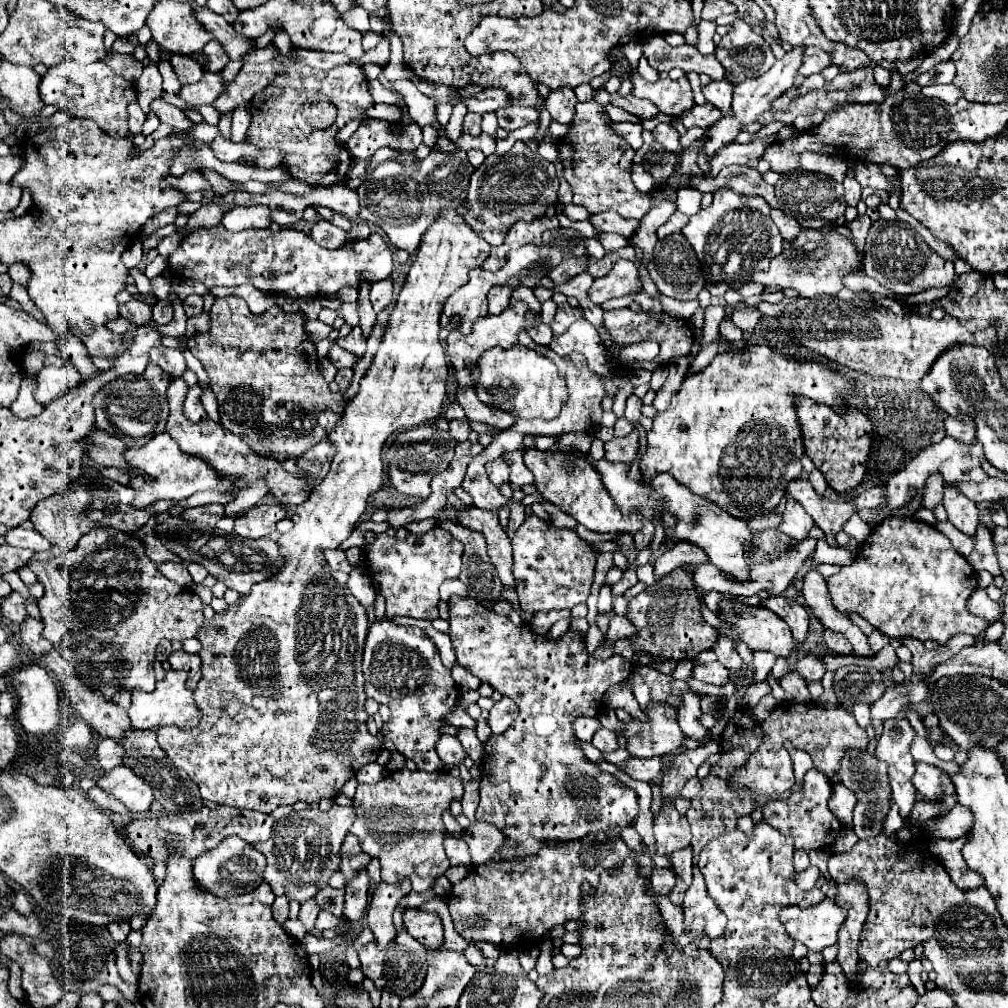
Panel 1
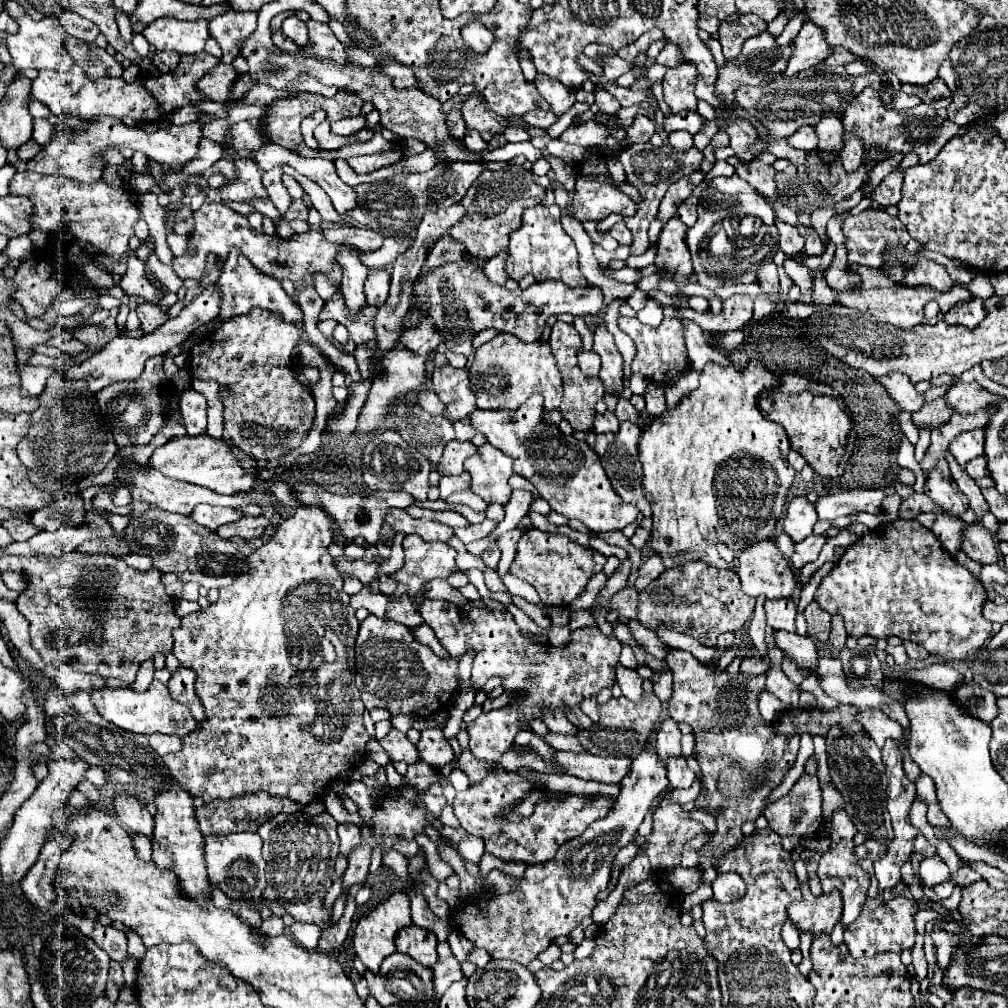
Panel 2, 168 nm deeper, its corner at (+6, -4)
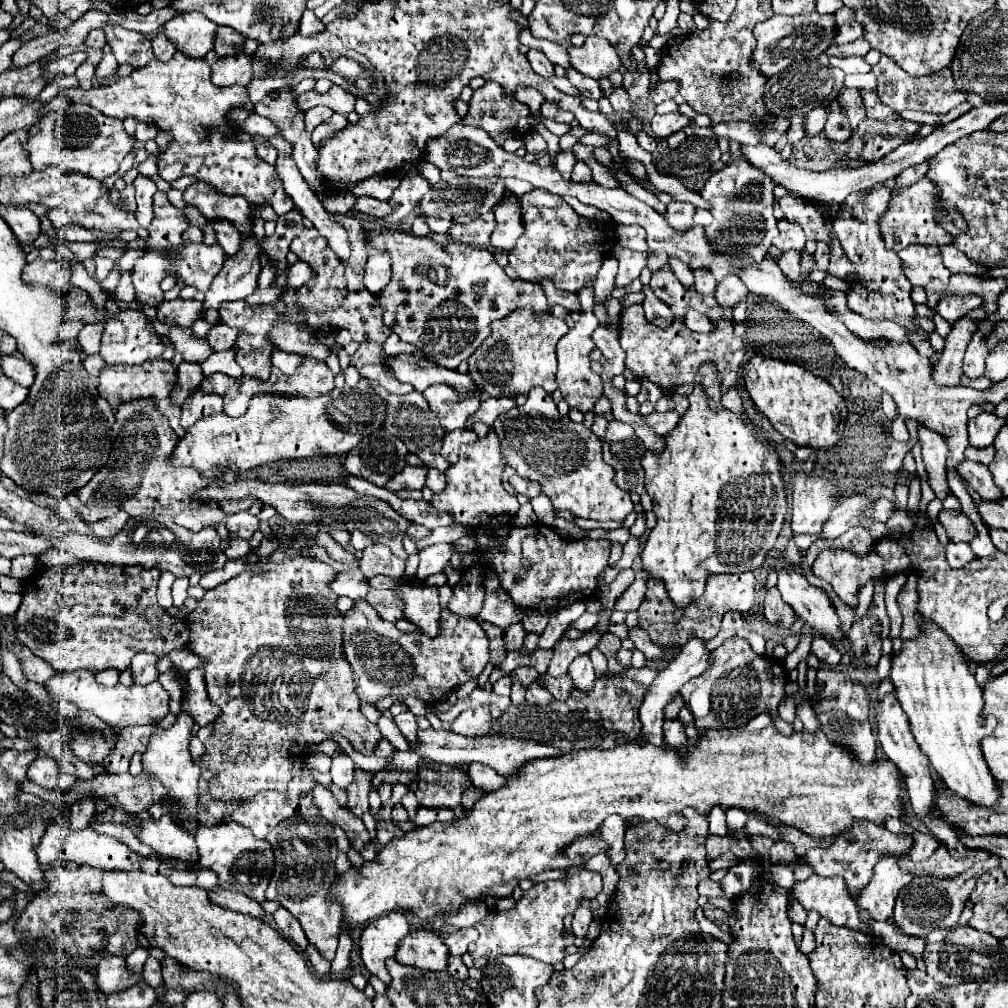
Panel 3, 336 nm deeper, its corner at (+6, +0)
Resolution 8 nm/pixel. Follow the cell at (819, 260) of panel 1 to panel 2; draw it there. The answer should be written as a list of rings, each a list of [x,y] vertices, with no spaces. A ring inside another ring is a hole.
[[[849,265],[849,267],[863,277],[863,285],[853,293],[837,293],[837,299],[845,307],[859,309],[861,313],[871,313],[873,317],[877,317],[879,323],[891,323],[905,331],[909,331],[909,327],[915,327],[917,323],[923,323],[925,317],[923,307],[929,301],[937,301],[941,313],[947,313],[955,303],[967,301],[972,297],[970,291],[958,283],[953,285],[949,293],[941,293],[933,291],[933,287],[905,287],[903,283],[893,283],[893,279],[889,279],[889,275],[885,275],[883,269],[871,269],[863,265]]]

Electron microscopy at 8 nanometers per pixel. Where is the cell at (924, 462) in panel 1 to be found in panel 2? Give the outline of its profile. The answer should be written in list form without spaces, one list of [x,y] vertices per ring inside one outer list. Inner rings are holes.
[[[973,429],[973,431],[957,435],[949,443],[949,451],[957,459],[957,463],[965,467],[969,459],[983,455],[983,443],[985,443],[985,429]]]

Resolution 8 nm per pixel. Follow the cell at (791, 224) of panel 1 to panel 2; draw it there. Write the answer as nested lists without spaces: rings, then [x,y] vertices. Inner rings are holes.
[[[777,221],[777,229],[781,233],[781,241],[779,241],[781,251],[787,253],[787,255],[797,255],[803,249],[803,245],[805,245],[805,239],[799,235],[797,227],[787,225],[783,221]]]

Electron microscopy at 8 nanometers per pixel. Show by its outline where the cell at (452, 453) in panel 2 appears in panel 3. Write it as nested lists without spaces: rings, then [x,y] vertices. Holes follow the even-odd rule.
[[[469,429],[451,431],[451,433],[447,433],[445,439],[443,439],[441,455],[443,455],[449,463],[455,463],[455,461],[457,461],[457,455],[459,455],[459,445],[463,445],[463,443],[473,443],[473,441],[477,441],[475,431],[469,431]]]

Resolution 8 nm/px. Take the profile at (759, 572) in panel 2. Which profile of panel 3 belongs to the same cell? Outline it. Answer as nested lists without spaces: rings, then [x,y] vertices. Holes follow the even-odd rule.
[[[791,565],[781,567],[777,575],[777,589],[783,601],[789,603],[809,627],[817,629],[825,639],[843,639],[839,617],[821,589],[809,585],[805,575],[797,573]]]

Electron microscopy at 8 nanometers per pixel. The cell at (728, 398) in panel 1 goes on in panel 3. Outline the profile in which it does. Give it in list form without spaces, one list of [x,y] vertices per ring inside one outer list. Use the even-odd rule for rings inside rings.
[[[695,385],[693,393],[689,395],[689,409],[687,413],[679,419],[677,427],[673,431],[669,431],[665,435],[665,447],[661,453],[655,453],[655,451],[645,451],[643,459],[641,459],[641,465],[645,469],[645,489],[649,493],[649,497],[653,499],[653,513],[657,517],[657,525],[651,529],[649,533],[649,539],[643,547],[643,553],[641,553],[641,561],[643,561],[643,569],[649,571],[653,577],[659,577],[663,579],[665,587],[667,587],[667,593],[671,597],[673,603],[677,605],[689,605],[693,599],[699,599],[703,589],[705,589],[705,583],[707,583],[707,577],[709,575],[715,575],[715,573],[741,573],[741,571],[755,571],[769,549],[773,549],[779,533],[781,533],[781,527],[783,527],[783,521],[785,521],[785,515],[787,515],[787,491],[785,491],[785,483],[783,483],[783,477],[781,477],[781,467],[783,467],[783,461],[777,453],[777,443],[773,439],[769,439],[765,435],[765,429],[757,427],[753,423],[753,419],[743,413],[743,415],[737,415],[729,409],[725,409],[723,405],[719,405],[717,411],[713,411],[709,407],[709,395],[705,393],[703,385]]]

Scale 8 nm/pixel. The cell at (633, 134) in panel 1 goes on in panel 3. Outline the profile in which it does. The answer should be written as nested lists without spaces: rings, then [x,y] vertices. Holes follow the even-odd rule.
[[[487,81],[483,87],[475,89],[473,99],[471,99],[471,103],[469,103],[469,113],[467,113],[467,117],[463,119],[465,125],[485,129],[497,145],[501,145],[505,139],[523,139],[523,137],[529,133],[531,125],[537,121],[541,121],[541,123],[543,123],[551,133],[555,133],[557,137],[561,137],[561,135],[565,135],[565,133],[571,131],[571,125],[569,125],[569,123],[557,123],[553,120],[541,117],[541,115],[531,115],[531,113],[529,113],[529,107],[527,107],[525,103],[519,103],[515,97],[505,95],[505,93],[501,91],[501,85],[499,85],[499,83],[493,83],[493,81]]]

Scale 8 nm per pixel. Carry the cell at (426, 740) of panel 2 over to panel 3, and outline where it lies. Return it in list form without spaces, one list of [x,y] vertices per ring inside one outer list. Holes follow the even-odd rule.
[[[403,711],[401,715],[397,715],[395,723],[411,743],[419,741],[419,735],[417,735],[419,733],[419,725],[417,725],[417,719],[415,719],[415,715],[411,711]]]

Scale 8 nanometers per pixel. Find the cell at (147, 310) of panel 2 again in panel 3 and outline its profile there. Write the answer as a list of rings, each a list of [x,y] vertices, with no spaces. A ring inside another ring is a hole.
[[[175,299],[171,303],[161,303],[157,307],[157,319],[163,323],[173,323],[173,325],[183,325],[191,327],[197,321],[197,311],[201,311],[201,303],[191,299]]]

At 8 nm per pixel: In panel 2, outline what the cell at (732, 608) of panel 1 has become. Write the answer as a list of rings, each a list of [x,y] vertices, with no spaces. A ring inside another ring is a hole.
[[[775,631],[775,641],[783,649],[785,657],[795,659],[805,669],[815,669],[819,663],[819,647],[811,637],[801,637],[789,631]]]

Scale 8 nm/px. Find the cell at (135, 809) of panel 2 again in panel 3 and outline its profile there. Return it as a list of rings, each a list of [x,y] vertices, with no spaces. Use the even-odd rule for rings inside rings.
[[[165,815],[161,819],[139,819],[135,827],[139,841],[163,855],[187,861],[199,859],[193,835],[181,831],[181,827],[177,827],[177,823],[173,823],[171,817]]]

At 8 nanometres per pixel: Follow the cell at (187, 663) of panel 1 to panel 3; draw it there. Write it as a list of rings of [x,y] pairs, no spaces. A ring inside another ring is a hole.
[[[201,667],[191,669],[183,681],[185,681],[185,693],[181,697],[183,711],[187,711],[197,721],[199,727],[211,725],[217,719],[217,715],[221,715],[221,711],[217,711],[217,707],[209,703],[209,697],[205,695],[205,681]]]

